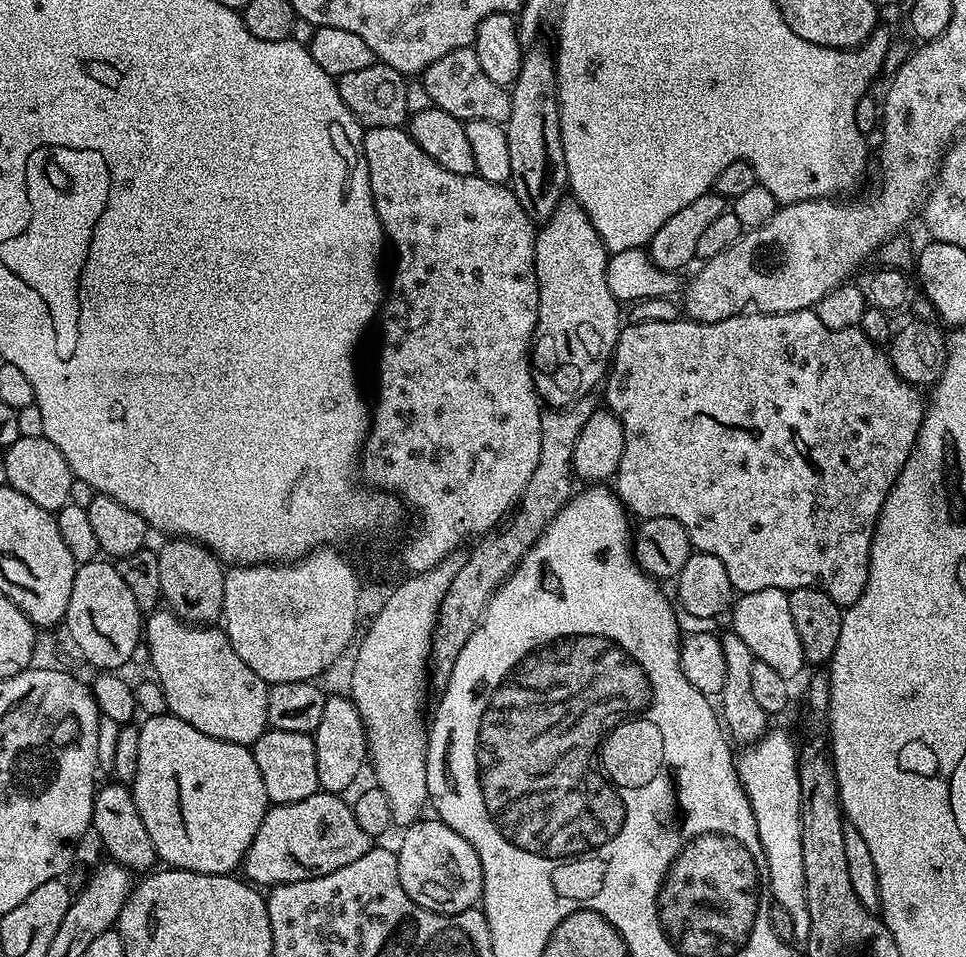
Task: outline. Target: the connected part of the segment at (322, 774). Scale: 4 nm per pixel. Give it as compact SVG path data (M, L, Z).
M347 695L328 696L326 706L322 709L322 722L318 722L314 733L316 742L316 761L318 762L318 782L325 792L335 792L337 794L347 793L347 788L360 776L360 771L365 771L368 754L368 735L364 732L364 723L358 714L356 704Z

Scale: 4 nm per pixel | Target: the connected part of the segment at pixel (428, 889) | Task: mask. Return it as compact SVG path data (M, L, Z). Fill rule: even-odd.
M421 818L409 824L401 833L400 846L396 848L398 858L399 881L406 894L424 909L447 915L461 913L462 910L475 907L483 897L484 879L482 878L481 859L477 851L460 834L455 833L438 818Z

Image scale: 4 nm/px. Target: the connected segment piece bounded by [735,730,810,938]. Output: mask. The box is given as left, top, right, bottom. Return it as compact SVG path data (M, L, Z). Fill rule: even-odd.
M769 730L756 741L743 749L744 752L735 757L736 772L740 775L740 784L752 807L757 836L766 854L768 867L768 888L772 891L775 903L790 914L790 922L794 922L794 937L807 937L810 930L810 914L804 893L804 871L802 870L802 842L800 841L800 769L798 767L798 750L792 740L784 732Z

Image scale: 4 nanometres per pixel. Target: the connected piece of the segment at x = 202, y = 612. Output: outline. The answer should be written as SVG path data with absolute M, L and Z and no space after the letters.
M168 538L163 542L165 544L156 552L158 567L162 569L160 595L163 603L187 624L208 626L219 621L222 616L225 565L206 545L196 540Z

